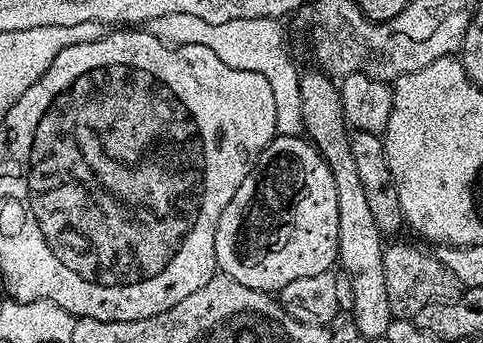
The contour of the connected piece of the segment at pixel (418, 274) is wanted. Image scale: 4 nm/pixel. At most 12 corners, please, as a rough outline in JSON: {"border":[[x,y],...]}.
{"border":[[394,244],[382,257],[391,317],[464,291],[433,251]]}

